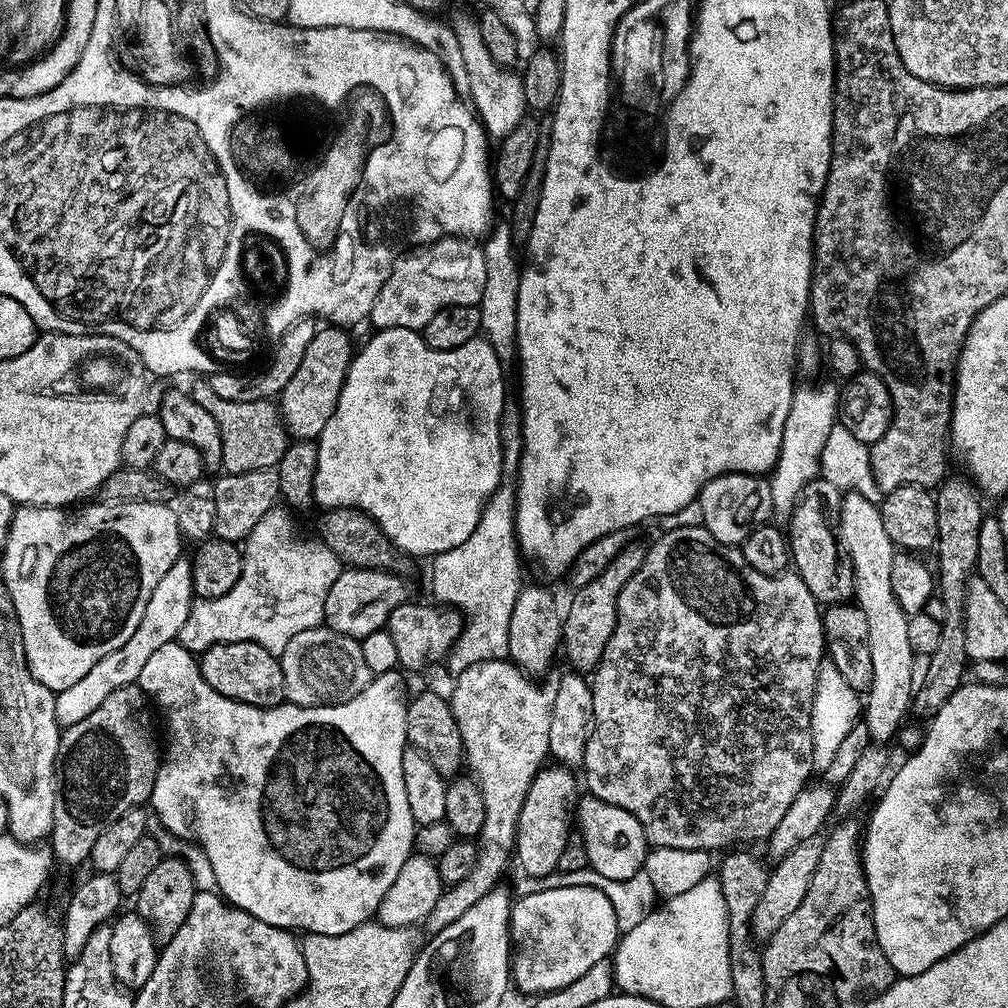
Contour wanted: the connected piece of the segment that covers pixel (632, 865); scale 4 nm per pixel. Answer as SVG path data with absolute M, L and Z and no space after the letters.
M585 795L580 809L575 809L574 820L580 823L578 835L584 839L588 863L592 871L602 874L602 878L625 880L634 878L644 867L644 859L648 857L650 845L638 818L626 810L613 804L607 804L597 796Z

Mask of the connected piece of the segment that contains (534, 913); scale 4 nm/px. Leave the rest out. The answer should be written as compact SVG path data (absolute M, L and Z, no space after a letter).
M581 884L559 887L532 892L512 905L510 944L515 951L510 956L510 976L524 992L543 994L570 986L594 962L608 960L618 943L614 906L602 890Z

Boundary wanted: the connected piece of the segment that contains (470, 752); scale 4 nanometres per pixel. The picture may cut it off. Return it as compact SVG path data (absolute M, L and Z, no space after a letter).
M511 659L507 660L491 660L490 662L478 662L474 666L470 666L466 670L462 670L455 677L456 685L452 688L452 696L450 695L450 703L452 706L452 713L458 722L458 730L462 734L462 742L464 743L464 759L467 767L470 769L471 775L478 782L478 786L482 790L482 798L486 802L486 822L482 822L482 830L478 837L478 847L476 850L476 861L474 862L474 870L470 870L470 874L466 874L466 878L462 878L462 882L451 885L447 890L444 890L438 902L434 905L434 910L430 911L426 921L426 927L429 928L429 933L435 934L446 930L446 926L450 926L450 922L458 922L458 918L462 918L462 914L466 914L466 910L470 910L470 906L474 906L474 902L478 902L478 898L482 898L493 888L501 883L500 875L508 868L509 862L513 859L516 850L516 831L519 826L519 814L522 813L523 802L526 800L527 791L530 790L531 783L536 778L536 773L541 768L545 767L546 761L549 759L550 753L548 747L550 746L550 714L554 706L554 694L556 693L555 683L540 684L544 682L537 682L533 677L525 674L520 668L512 663Z

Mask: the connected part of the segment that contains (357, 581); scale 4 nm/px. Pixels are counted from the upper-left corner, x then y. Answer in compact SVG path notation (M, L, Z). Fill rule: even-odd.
M345 567L338 574L338 578L334 578L330 594L326 594L324 624L338 634L353 636L359 641L364 640L367 635L383 629L390 614L394 614L398 606L409 603L410 596L404 580L403 575L393 571Z

